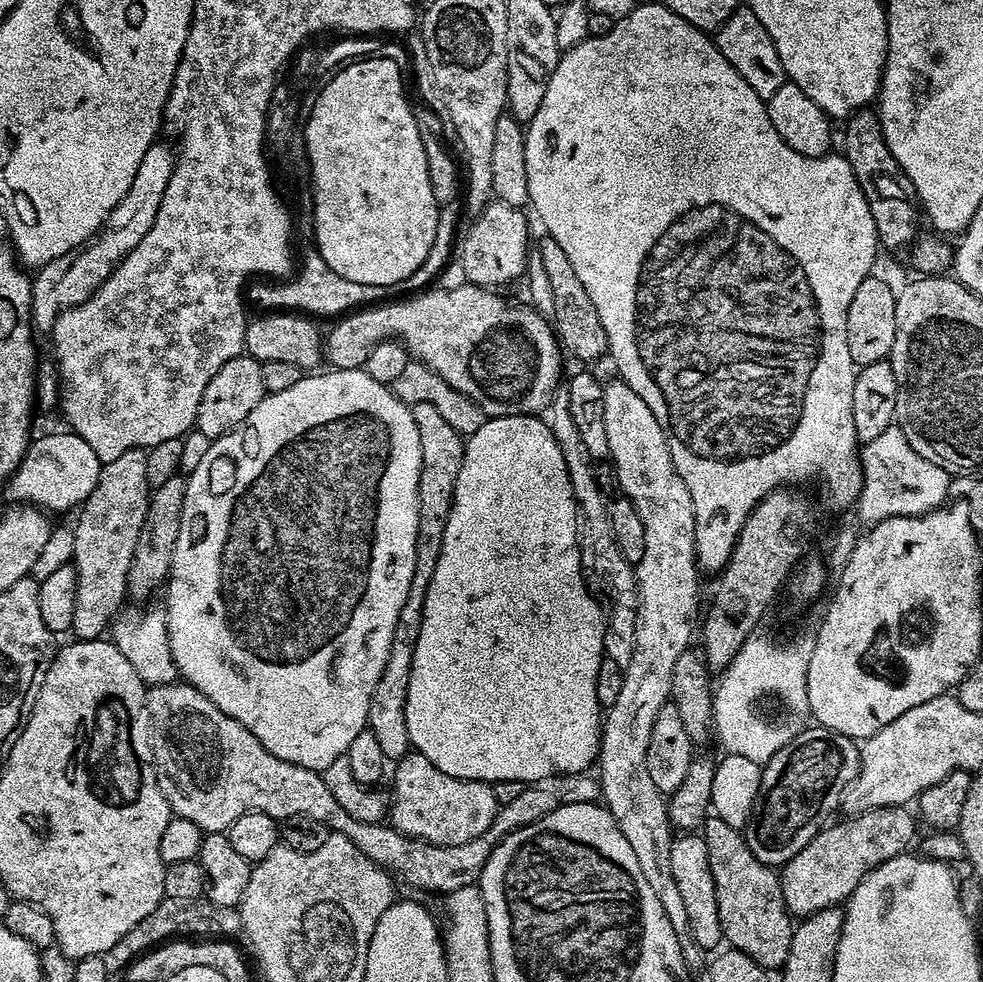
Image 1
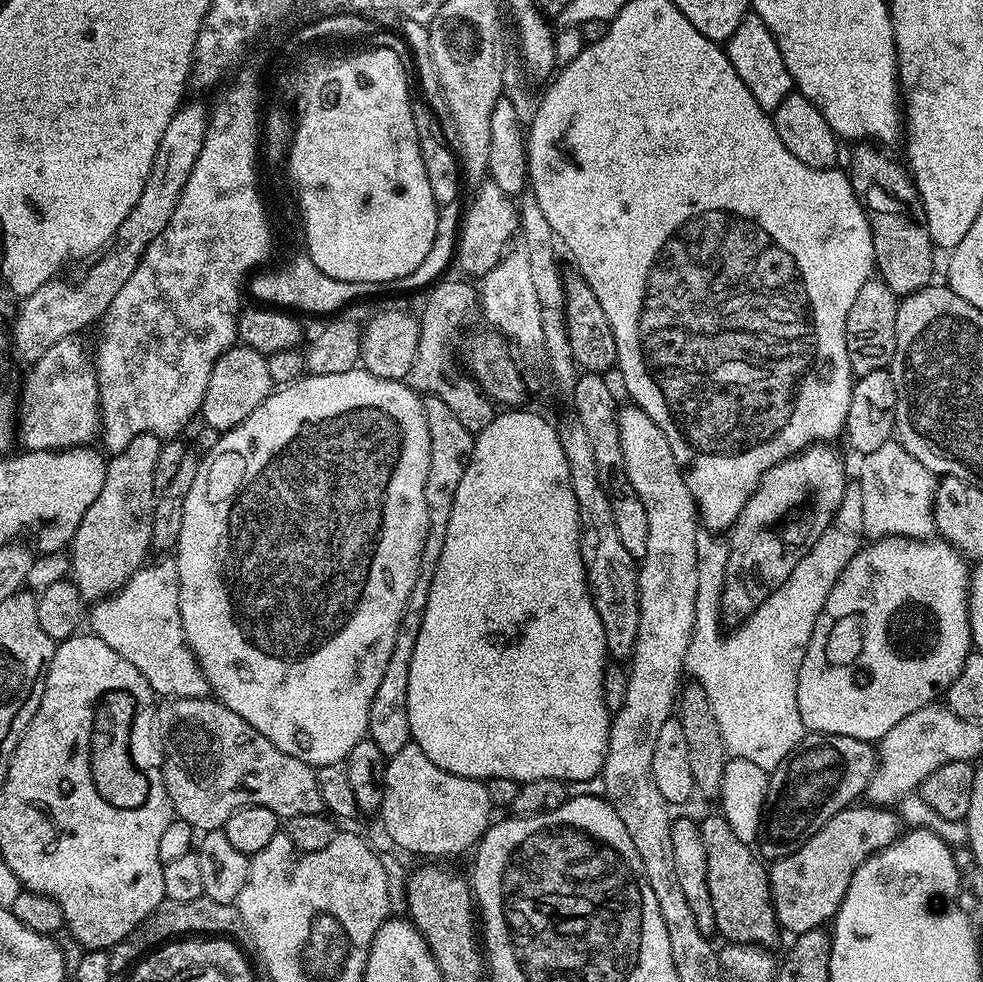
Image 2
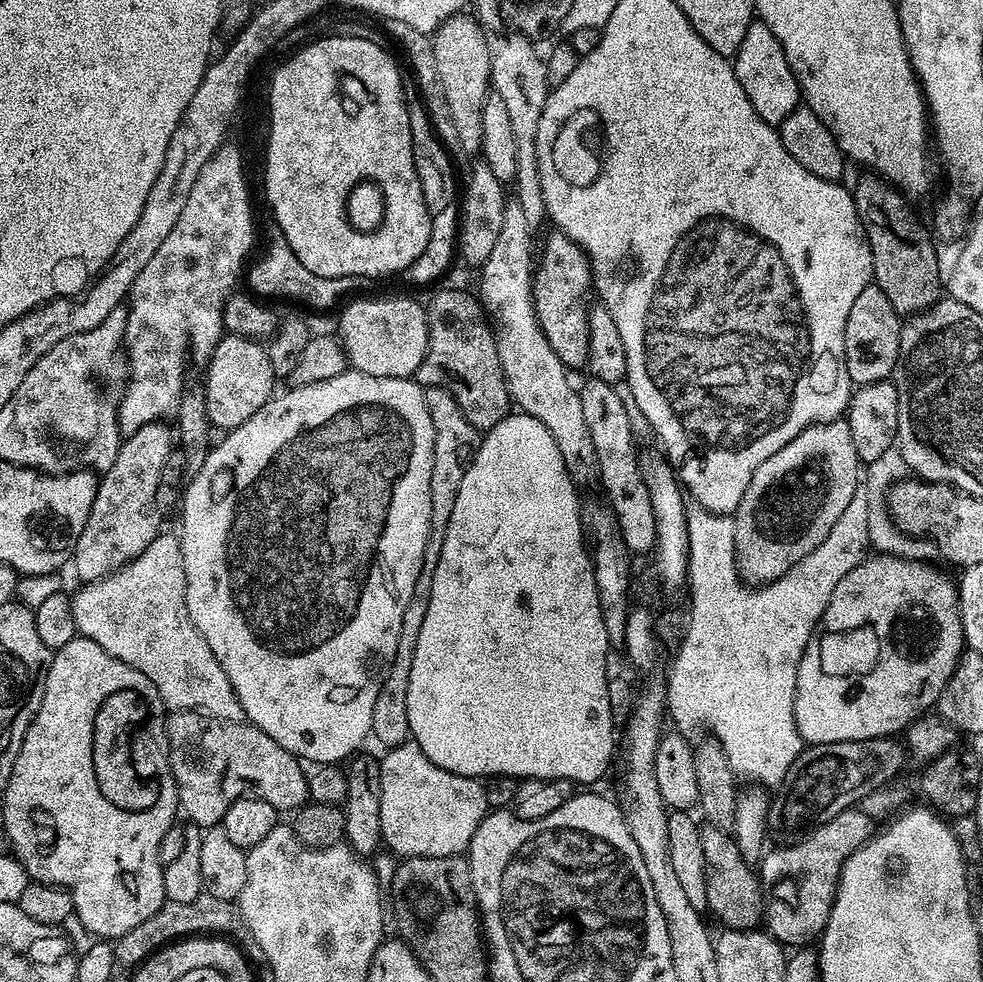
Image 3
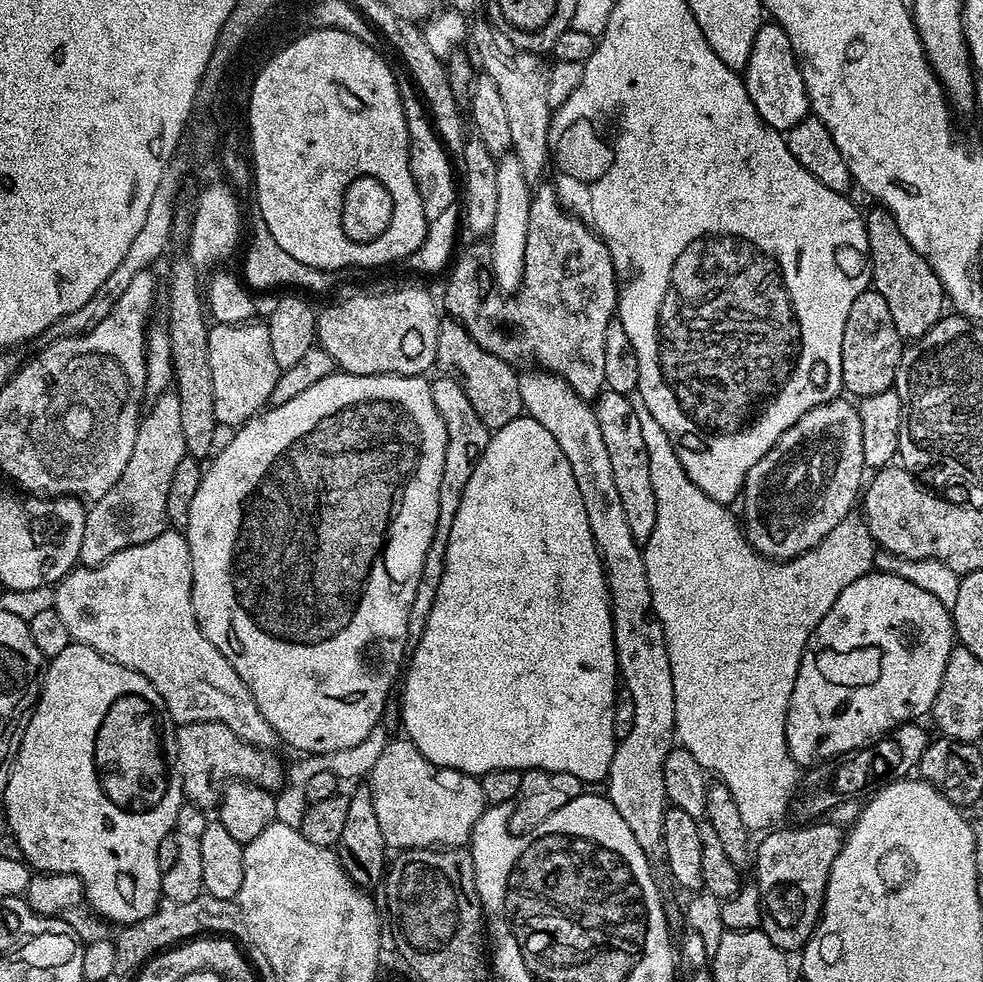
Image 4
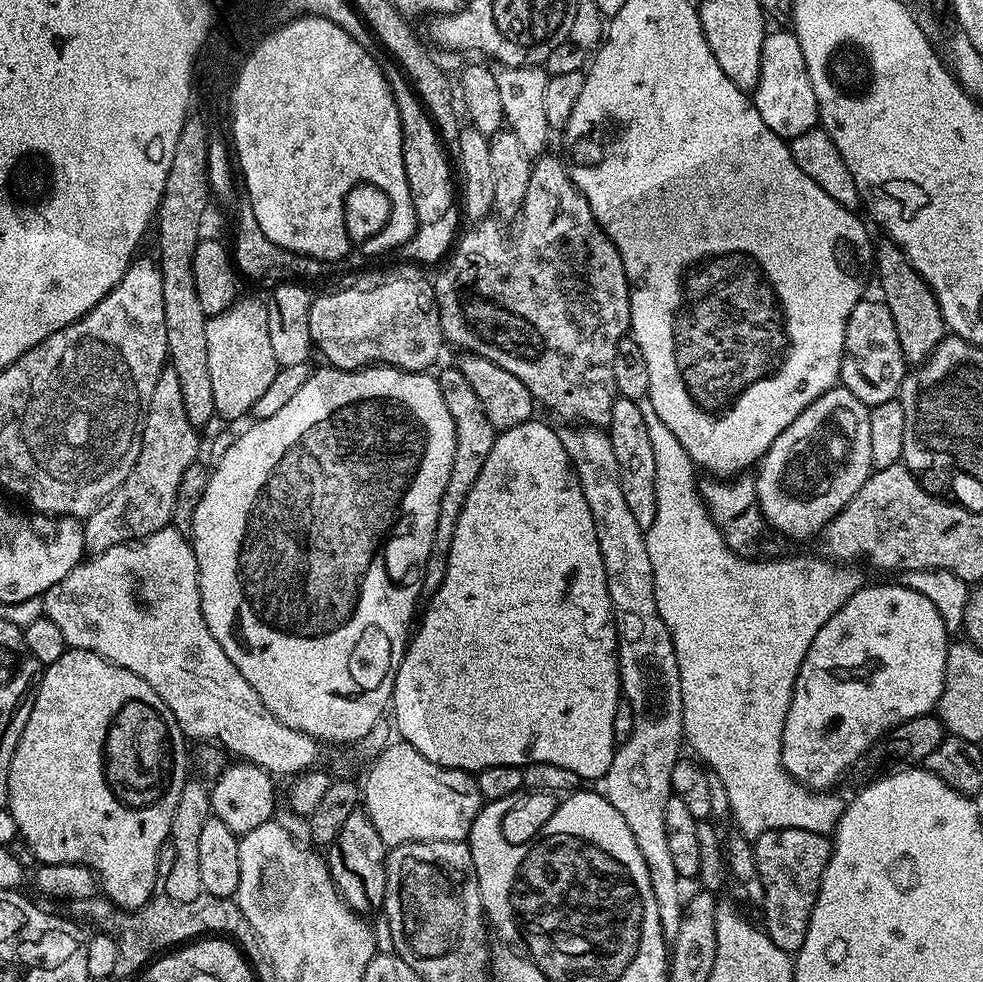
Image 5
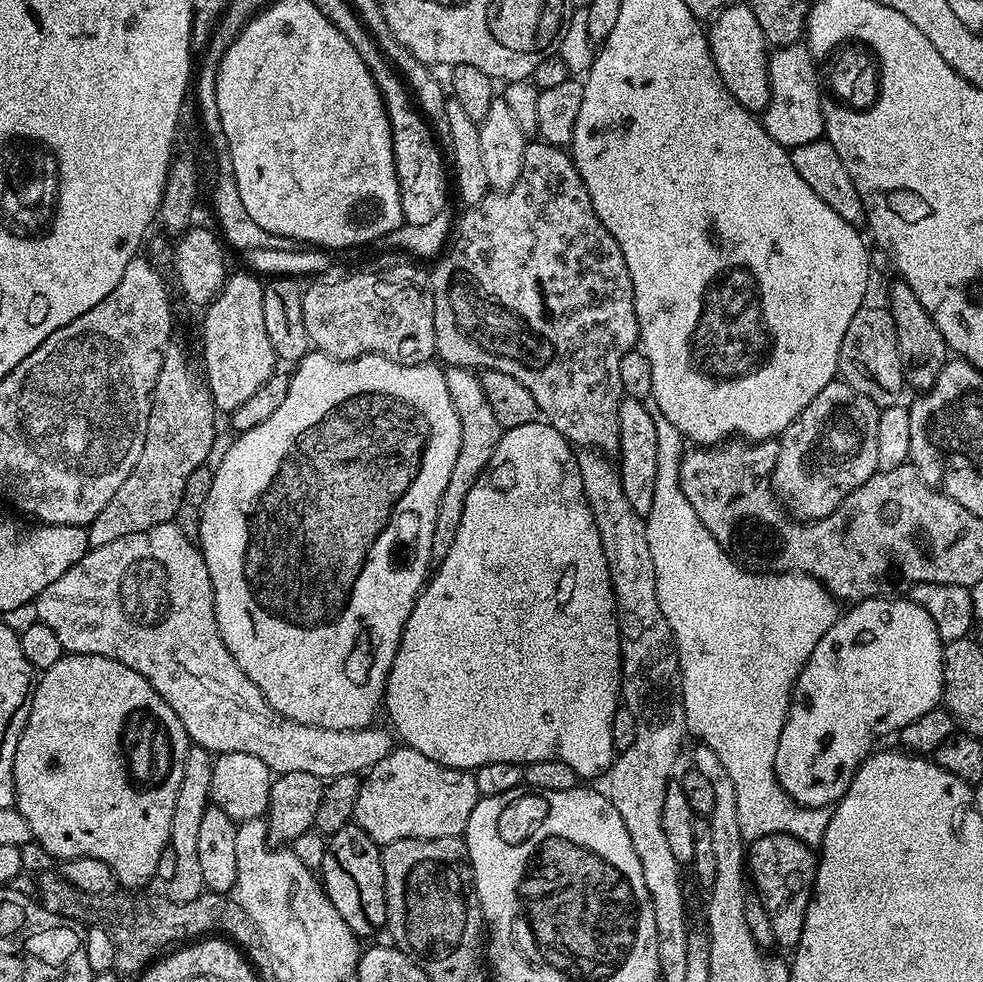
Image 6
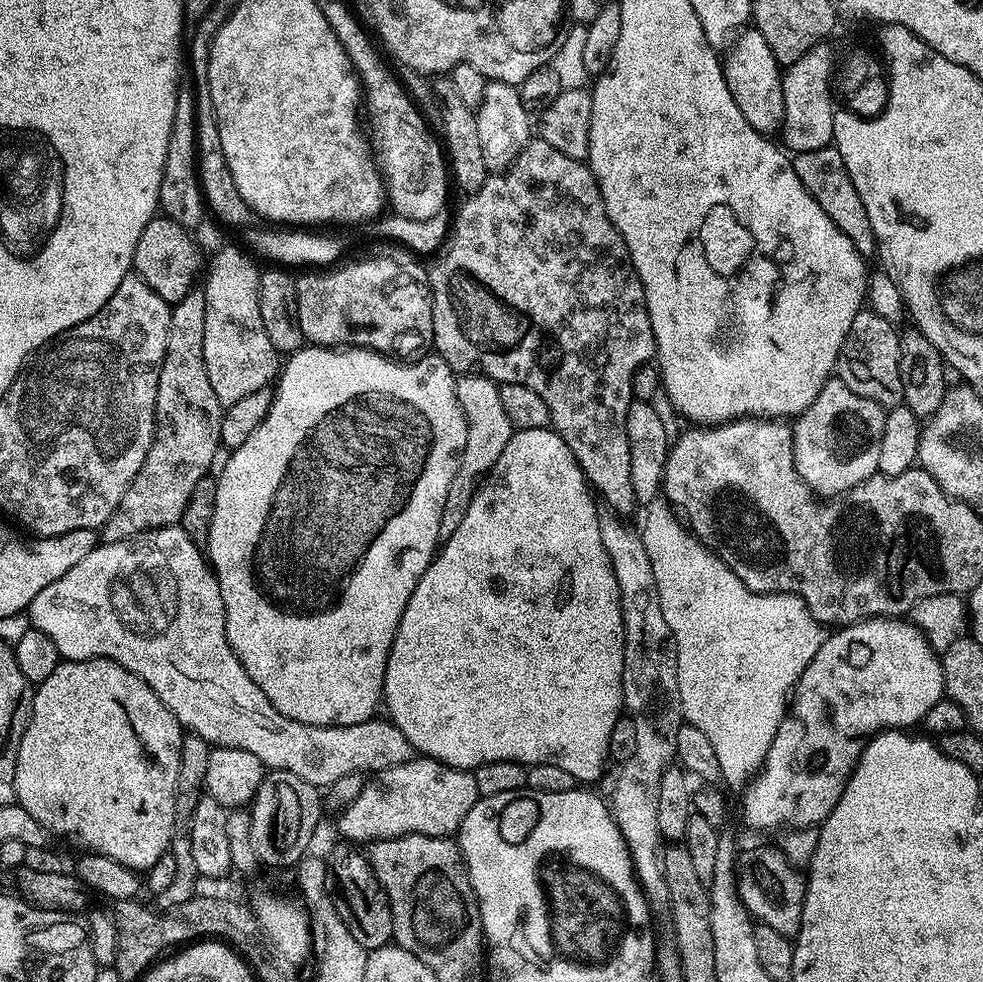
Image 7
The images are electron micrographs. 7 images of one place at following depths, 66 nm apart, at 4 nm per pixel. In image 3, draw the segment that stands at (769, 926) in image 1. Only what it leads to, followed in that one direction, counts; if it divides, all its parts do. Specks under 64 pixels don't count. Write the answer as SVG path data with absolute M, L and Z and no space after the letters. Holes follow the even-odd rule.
M701 827L702 854L706 858L706 902L708 912L716 915L728 930L752 930L764 918L764 894L760 890L760 878L757 869L742 858L735 839L725 829Z

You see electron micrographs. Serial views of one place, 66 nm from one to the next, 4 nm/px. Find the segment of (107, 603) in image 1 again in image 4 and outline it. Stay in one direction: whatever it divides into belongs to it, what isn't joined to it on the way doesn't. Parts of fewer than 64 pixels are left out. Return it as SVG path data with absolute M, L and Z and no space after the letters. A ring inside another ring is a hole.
M169 390L155 397L152 409L143 413L138 426L138 438L134 438L134 450L122 476L102 498L87 509L86 530L82 530L82 550L79 563L95 566L106 562L118 550L138 546L158 538L169 531L166 502L170 498L170 482L178 462L188 455L186 438L182 436L182 414L178 414L178 398Z

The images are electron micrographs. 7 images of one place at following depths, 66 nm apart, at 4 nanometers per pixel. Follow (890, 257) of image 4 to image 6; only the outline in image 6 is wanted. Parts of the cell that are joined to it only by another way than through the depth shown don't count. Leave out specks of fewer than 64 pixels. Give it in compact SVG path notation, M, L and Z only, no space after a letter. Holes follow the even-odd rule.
M896 282L896 285L888 292L887 307L894 318L894 330L898 338L898 354L902 362L902 374L905 385L909 389L917 388L917 393L923 394L932 388L942 370L942 366L950 359L950 349L938 326L926 314L922 302L918 302L918 294L910 290L910 286L903 282Z

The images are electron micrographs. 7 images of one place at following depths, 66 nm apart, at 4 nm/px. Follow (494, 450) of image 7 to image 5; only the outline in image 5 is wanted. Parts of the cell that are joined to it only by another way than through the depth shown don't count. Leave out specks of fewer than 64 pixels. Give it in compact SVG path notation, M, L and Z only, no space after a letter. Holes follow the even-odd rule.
M460 367L442 368L439 369L438 379L442 399L446 402L446 410L450 410L450 418L454 418L456 445L454 446L454 466L450 466L450 482L446 482L442 502L438 506L438 526L434 530L430 558L426 558L426 570L420 591L421 597L424 598L431 598L438 590L438 586L442 586L442 578L446 578L450 542L454 542L454 530L458 526L458 518L462 514L466 494L470 494L474 482L478 482L478 474L482 474L482 466L486 466L486 458L490 458L490 450L498 435L497 429L492 427L490 418L486 418L486 410L482 410L482 402L478 402L478 394L474 394L474 386L466 382Z

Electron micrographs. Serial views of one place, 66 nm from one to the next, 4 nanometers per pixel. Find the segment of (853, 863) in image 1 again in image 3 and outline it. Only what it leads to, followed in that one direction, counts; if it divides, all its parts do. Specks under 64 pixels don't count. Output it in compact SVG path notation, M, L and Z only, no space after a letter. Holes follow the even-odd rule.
M853 806L830 818L830 822L818 826L801 840L763 853L758 875L760 890L764 894L763 923L769 936L781 946L808 946L823 933L836 897L844 860L872 839L872 826L874 820Z

